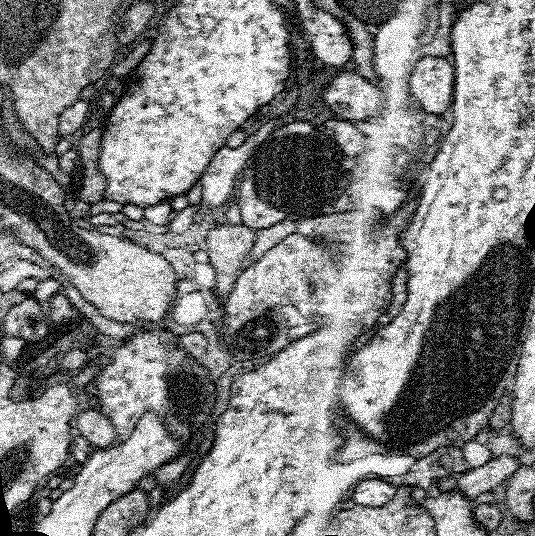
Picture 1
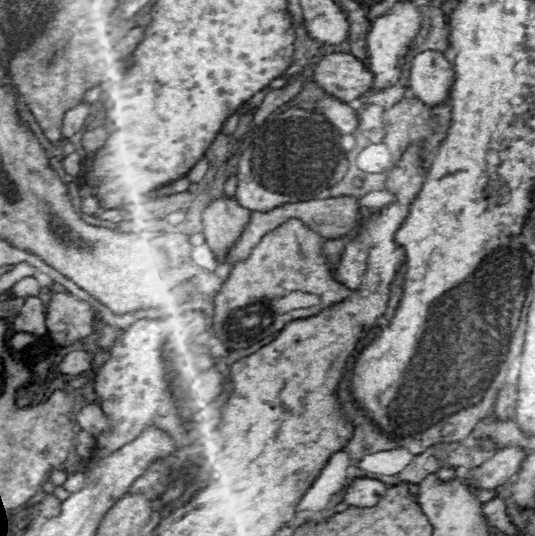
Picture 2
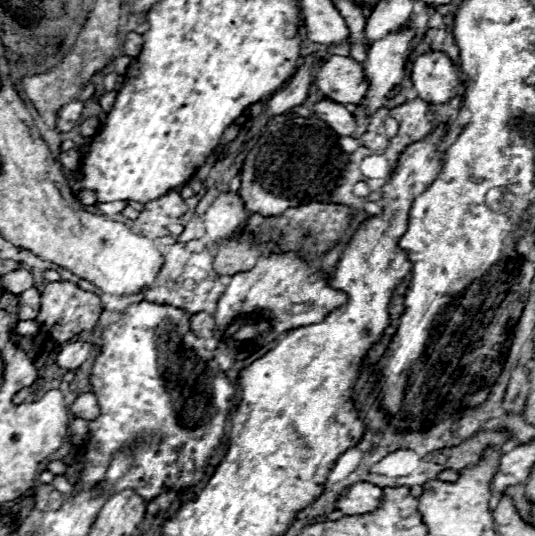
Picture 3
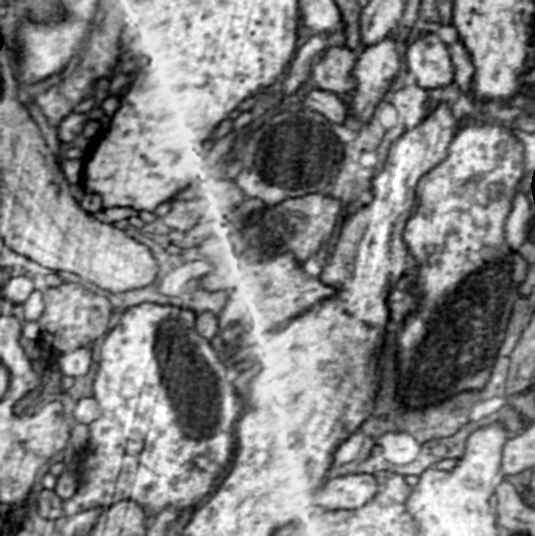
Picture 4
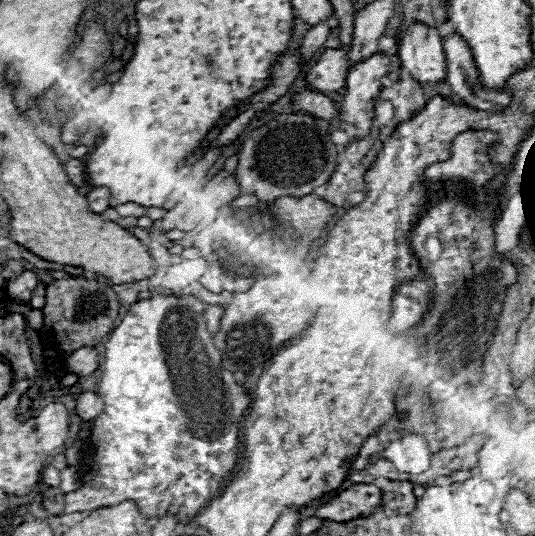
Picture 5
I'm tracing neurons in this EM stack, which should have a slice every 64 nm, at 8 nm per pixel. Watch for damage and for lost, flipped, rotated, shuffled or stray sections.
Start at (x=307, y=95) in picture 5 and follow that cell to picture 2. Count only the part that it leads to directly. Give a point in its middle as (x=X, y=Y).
(x=340, y=115)

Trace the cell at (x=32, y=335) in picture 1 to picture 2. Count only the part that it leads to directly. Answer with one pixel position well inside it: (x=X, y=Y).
(x=32, y=318)

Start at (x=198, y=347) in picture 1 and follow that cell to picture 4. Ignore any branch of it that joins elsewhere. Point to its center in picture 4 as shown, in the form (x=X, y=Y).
(x=206, y=324)

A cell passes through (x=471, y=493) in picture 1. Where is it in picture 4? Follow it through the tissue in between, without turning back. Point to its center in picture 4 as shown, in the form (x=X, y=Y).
(x=522, y=453)

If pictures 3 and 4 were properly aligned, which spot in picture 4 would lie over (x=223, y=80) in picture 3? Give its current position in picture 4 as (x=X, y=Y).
(x=220, y=73)

